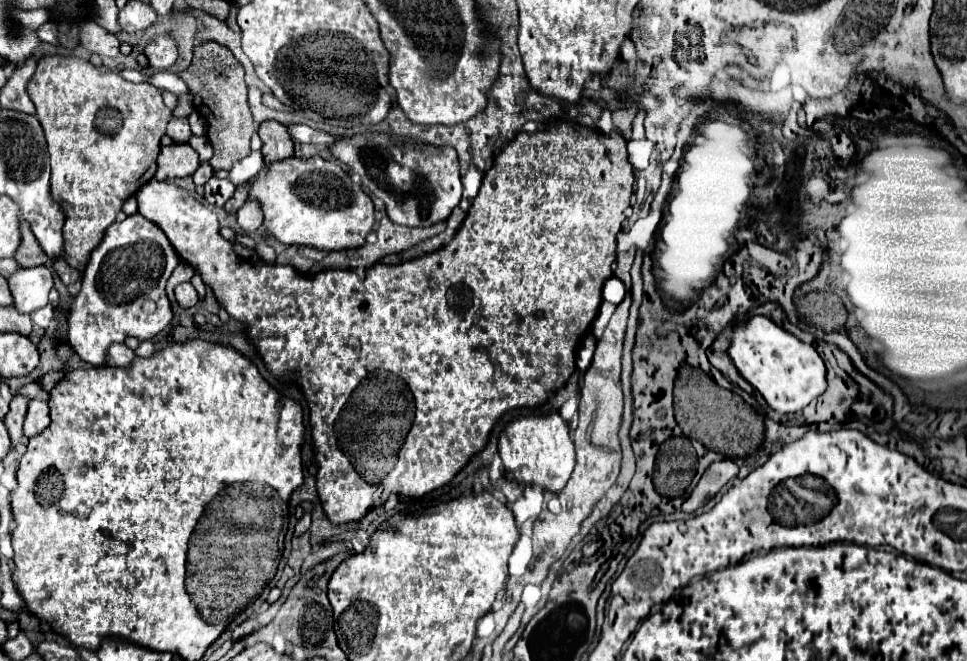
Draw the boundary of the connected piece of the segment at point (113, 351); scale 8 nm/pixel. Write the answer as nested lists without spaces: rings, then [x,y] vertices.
[[[113,344],[109,348],[109,362],[107,366],[129,366],[135,358],[133,350],[129,350],[125,344]]]

